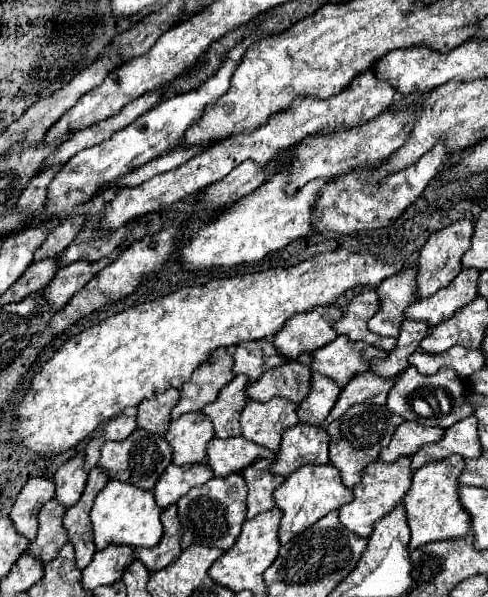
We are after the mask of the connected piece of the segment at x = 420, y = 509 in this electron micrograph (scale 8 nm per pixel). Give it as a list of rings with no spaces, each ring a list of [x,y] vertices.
[[[452,455],[448,459],[428,463],[414,473],[412,487],[404,495],[402,503],[408,513],[408,525],[412,531],[412,539],[408,549],[414,551],[416,547],[432,541],[442,541],[446,537],[462,537],[470,531],[470,515],[462,509],[458,501],[458,475],[464,469],[464,459],[460,455]]]

